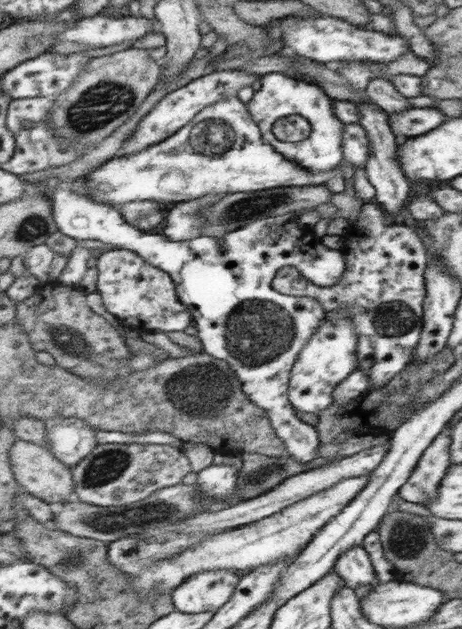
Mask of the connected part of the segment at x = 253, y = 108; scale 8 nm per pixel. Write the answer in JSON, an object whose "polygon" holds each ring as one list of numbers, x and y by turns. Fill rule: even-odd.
{"polygon":[[284,72,265,74,260,80,261,88,255,91,251,100,246,103,246,109,257,123,263,140,285,158,295,160,299,166,303,166,309,172,327,171,339,165,343,161,343,131,346,125,334,112,333,97,327,95,319,84,305,83,287,77,287,73],[293,114,304,117,311,124,309,136,298,142,285,142,275,138,272,133,275,122]]}

